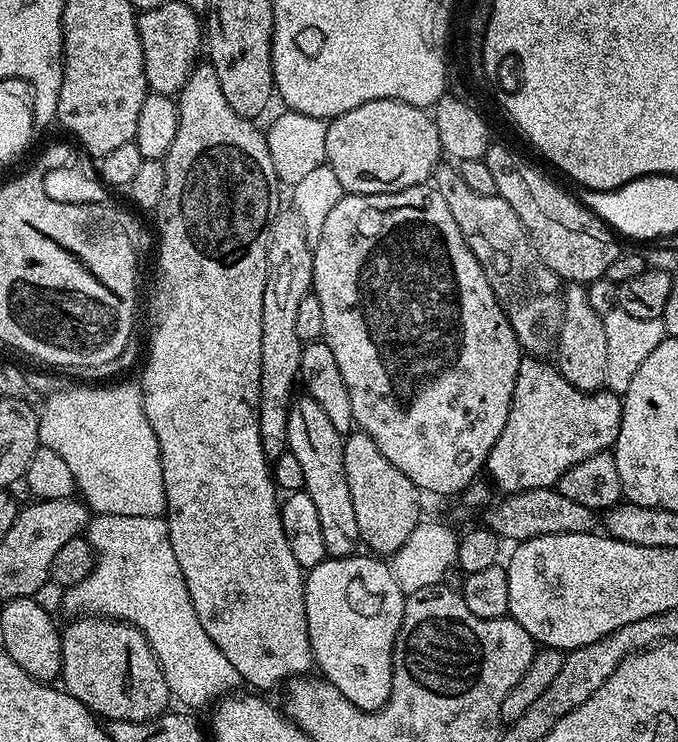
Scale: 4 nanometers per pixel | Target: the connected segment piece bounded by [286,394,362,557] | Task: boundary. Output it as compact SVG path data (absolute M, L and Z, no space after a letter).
M300 394L293 399L288 407L288 421L286 422L287 451L298 458L302 466L302 478L304 479L303 491L310 494L310 499L318 510L318 523L322 526L322 539L326 542L328 556L351 556L361 547L360 531L358 530L358 518L354 514L354 501L350 498L350 486L346 482L346 466L344 465L344 436L334 430L330 418L322 411L322 406L314 402L314 398L307 394Z

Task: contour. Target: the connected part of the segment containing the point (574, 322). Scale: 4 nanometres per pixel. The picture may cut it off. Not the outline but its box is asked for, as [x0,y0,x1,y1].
[558,284,606,392]

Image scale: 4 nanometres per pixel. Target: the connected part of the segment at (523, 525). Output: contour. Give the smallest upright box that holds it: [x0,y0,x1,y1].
[483,487,598,542]

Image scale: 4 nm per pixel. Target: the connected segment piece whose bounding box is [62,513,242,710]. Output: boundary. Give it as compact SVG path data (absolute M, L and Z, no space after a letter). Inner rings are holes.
M97 513L89 519L84 530L85 537L96 555L90 574L80 583L63 591L62 606L66 615L78 618L83 614L99 615L105 619L120 620L132 624L143 633L158 658L163 680L173 699L178 698L183 707L197 710L206 704L211 705L222 695L241 687L242 681L238 670L234 669L218 646L211 641L203 630L201 622L190 601L181 566L170 545L167 521L161 516L142 515L102 515Z

